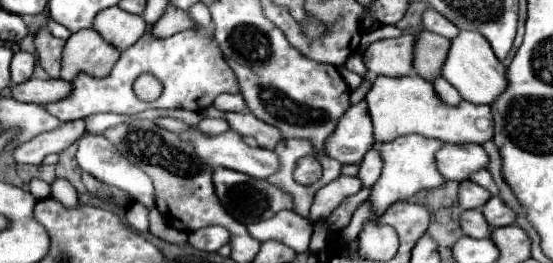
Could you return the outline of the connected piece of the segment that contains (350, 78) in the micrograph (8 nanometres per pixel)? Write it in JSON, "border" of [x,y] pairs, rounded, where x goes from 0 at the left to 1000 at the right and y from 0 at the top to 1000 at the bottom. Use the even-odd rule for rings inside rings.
{"border":[[[622,247],[613,259],[613,270],[622,308],[631,323],[629,335],[647,335],[653,323],[656,297],[629,266]]]}

